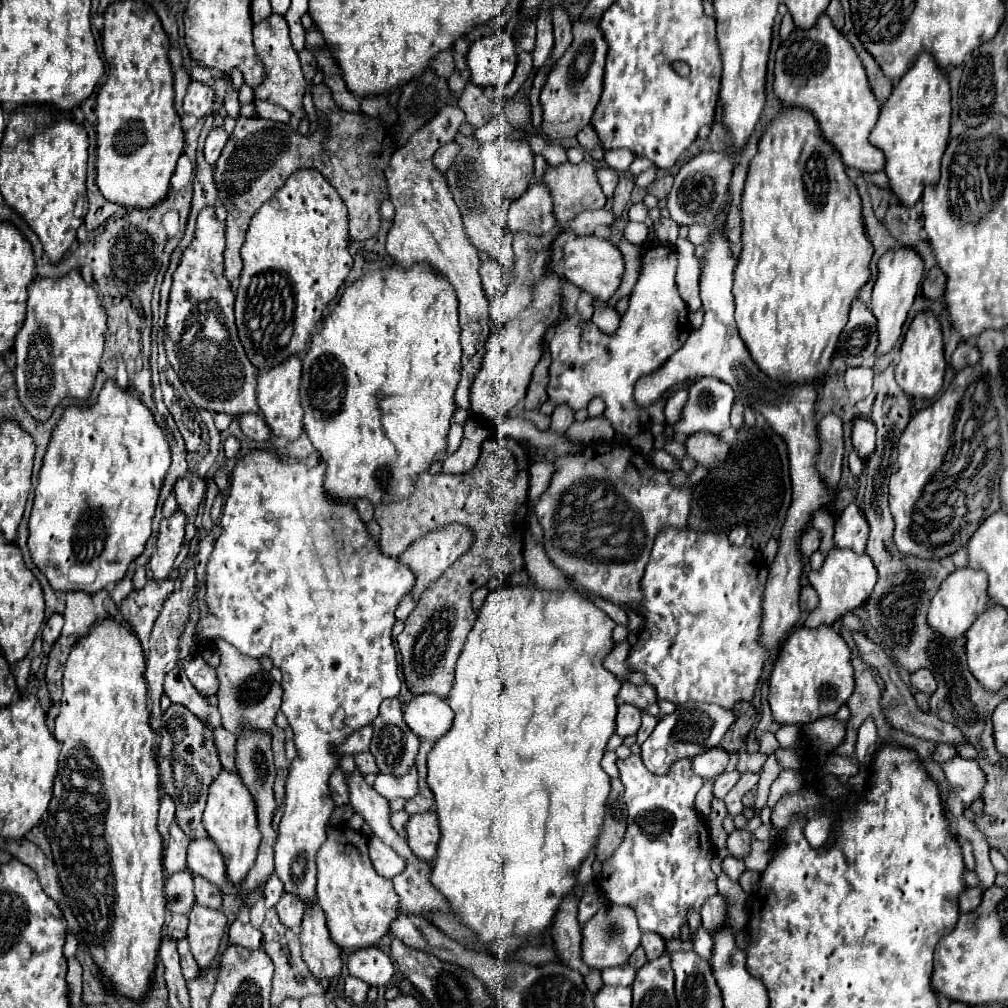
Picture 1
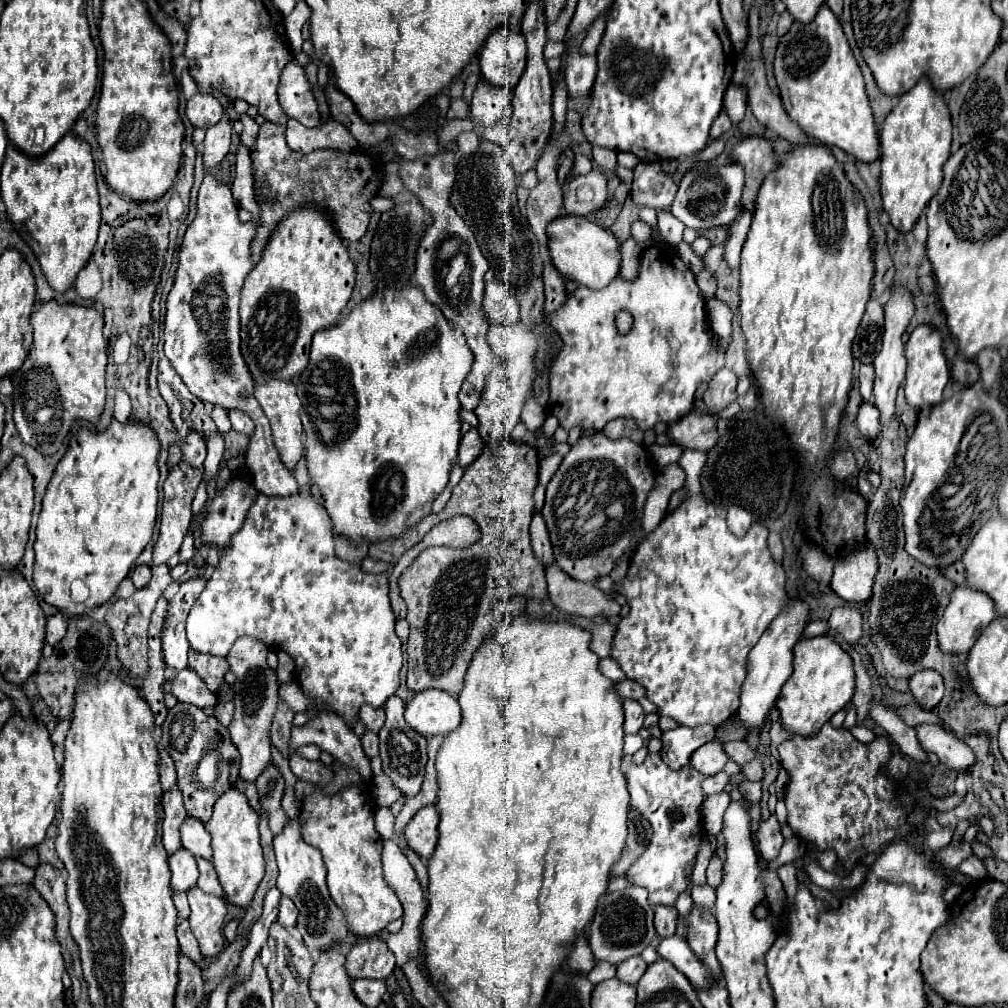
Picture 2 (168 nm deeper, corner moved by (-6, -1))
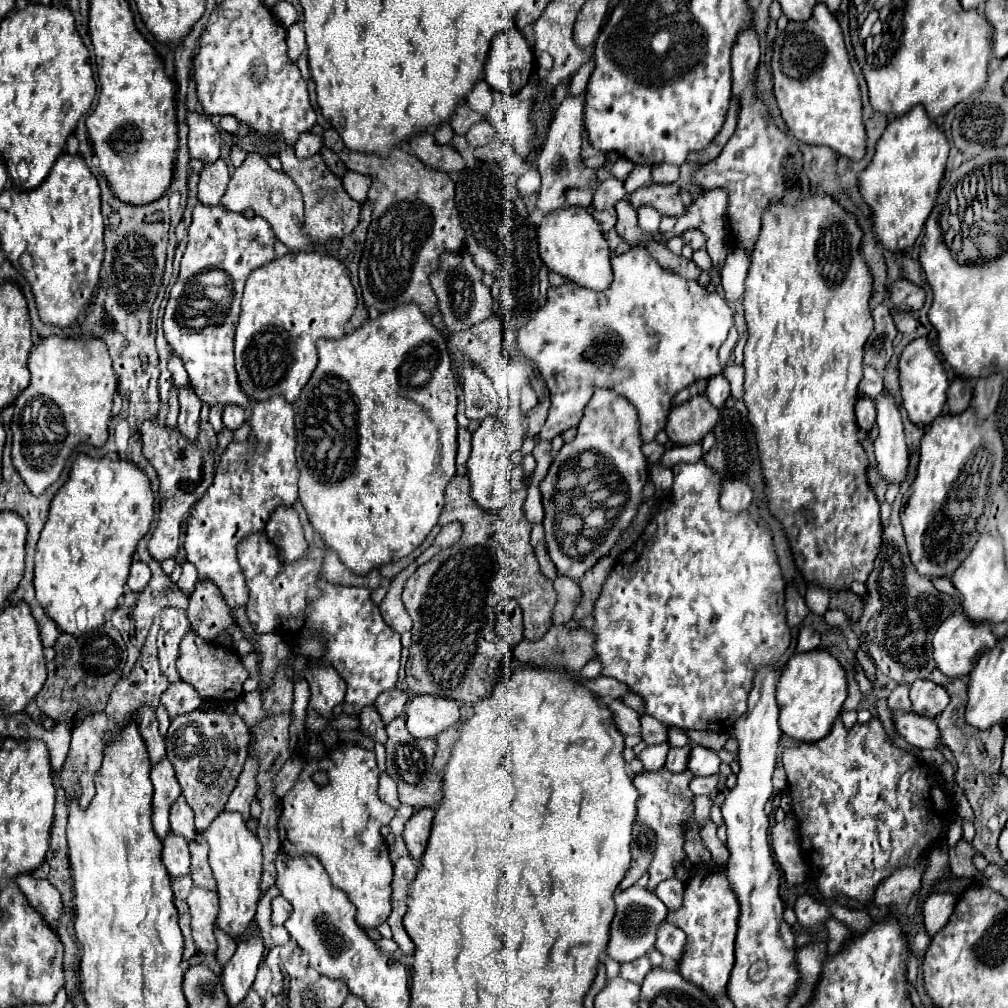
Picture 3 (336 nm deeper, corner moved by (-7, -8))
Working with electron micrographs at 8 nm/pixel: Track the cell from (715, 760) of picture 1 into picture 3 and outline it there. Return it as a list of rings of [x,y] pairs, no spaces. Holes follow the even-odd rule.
[[[692,746],[690,756],[688,756],[688,768],[694,776],[712,776],[718,774],[720,758],[714,750],[704,748],[704,746]]]

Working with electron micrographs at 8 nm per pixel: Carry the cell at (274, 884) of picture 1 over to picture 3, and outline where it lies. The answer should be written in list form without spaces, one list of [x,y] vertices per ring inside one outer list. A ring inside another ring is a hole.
[[[252,934],[250,938],[238,942],[236,954],[224,966],[222,978],[224,978],[224,990],[228,992],[230,1006],[240,1004],[240,1000],[244,1000],[248,990],[252,988],[258,964],[262,960],[262,950],[264,950],[262,936]]]

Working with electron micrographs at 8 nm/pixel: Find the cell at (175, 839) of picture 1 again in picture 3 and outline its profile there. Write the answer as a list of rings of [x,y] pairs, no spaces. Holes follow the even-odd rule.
[[[164,758],[158,764],[152,764],[152,784],[154,784],[154,798],[152,798],[152,826],[154,832],[158,834],[158,838],[164,838],[166,832],[170,830],[168,824],[168,812],[172,806],[172,800],[176,800],[176,796],[180,796],[180,784],[174,776],[174,768],[168,762],[168,758]]]

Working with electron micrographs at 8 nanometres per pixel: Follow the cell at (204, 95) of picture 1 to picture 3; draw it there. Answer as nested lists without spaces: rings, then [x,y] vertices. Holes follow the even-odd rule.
[[[188,112],[188,148],[190,158],[196,158],[204,164],[214,164],[220,158],[220,134],[218,126],[206,114]]]

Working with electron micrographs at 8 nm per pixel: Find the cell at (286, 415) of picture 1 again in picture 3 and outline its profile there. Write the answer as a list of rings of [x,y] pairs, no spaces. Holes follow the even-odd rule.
[[[274,396],[272,400],[256,402],[248,420],[252,432],[244,442],[232,440],[226,450],[220,456],[220,462],[216,466],[216,476],[210,488],[204,492],[204,496],[192,506],[192,510],[186,514],[186,532],[184,532],[184,550],[186,560],[192,562],[198,570],[198,582],[210,580],[218,586],[222,598],[226,600],[228,608],[246,606],[248,602],[248,586],[244,572],[238,564],[238,544],[248,538],[250,534],[262,532],[268,516],[278,508],[286,506],[292,508],[298,500],[298,484],[296,484],[296,428],[294,428],[294,406],[286,400],[280,400],[280,396]]]

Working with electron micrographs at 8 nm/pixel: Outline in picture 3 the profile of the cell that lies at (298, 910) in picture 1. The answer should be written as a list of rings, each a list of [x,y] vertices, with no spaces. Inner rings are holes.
[[[276,896],[272,900],[272,924],[276,924],[276,926],[284,924],[286,918],[290,916],[290,910],[292,910],[292,906],[288,904],[288,900],[282,896]]]

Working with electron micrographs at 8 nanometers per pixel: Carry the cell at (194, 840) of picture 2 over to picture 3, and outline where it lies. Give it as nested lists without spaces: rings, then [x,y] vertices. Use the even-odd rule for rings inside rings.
[[[180,794],[180,798],[176,798],[176,802],[170,806],[170,828],[184,836],[188,842],[194,840],[198,834],[194,830],[194,812],[188,806],[186,798]]]

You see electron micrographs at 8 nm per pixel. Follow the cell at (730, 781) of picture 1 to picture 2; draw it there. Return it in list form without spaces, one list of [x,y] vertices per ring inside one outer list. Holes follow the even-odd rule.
[[[725,771],[717,773],[717,775],[711,775],[703,781],[703,791],[705,791],[705,797],[709,795],[715,795],[715,793],[721,793],[725,789],[725,785],[729,785],[729,775]]]

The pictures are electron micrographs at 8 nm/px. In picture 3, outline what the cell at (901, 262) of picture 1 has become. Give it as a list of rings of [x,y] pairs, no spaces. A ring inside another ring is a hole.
[[[882,392],[876,400],[878,410],[878,438],[874,440],[874,454],[878,472],[888,484],[902,484],[908,474],[908,446],[904,442],[904,428],[900,412],[890,394]]]

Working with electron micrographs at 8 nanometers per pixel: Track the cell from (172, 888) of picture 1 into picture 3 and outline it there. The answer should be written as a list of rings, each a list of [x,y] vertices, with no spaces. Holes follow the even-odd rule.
[[[168,832],[166,838],[162,838],[160,856],[172,878],[188,874],[188,864],[190,864],[188,842],[182,836],[178,836],[176,832]]]

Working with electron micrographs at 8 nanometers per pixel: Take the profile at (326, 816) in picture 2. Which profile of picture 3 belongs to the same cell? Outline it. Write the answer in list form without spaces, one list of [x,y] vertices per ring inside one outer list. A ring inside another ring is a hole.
[[[342,744],[342,746],[332,746],[326,752],[326,756],[320,760],[308,760],[304,756],[300,756],[300,760],[302,760],[302,770],[298,774],[298,780],[280,800],[282,806],[278,816],[280,850],[292,858],[304,854],[316,856],[326,868],[326,872],[330,874],[332,884],[344,890],[350,902],[356,906],[356,922],[362,928],[376,928],[378,924],[386,922],[392,910],[390,906],[392,862],[388,856],[388,846],[380,836],[380,826],[388,824],[394,818],[394,810],[386,802],[382,802],[376,794],[380,770],[376,768],[374,752],[360,748],[356,744]],[[324,776],[328,778],[328,784],[320,788],[314,778],[324,778]]]

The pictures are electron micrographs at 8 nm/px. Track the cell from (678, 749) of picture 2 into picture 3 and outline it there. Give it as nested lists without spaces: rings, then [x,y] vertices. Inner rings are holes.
[[[690,744],[684,748],[670,748],[668,760],[666,760],[666,770],[686,770],[688,752],[690,752]]]

